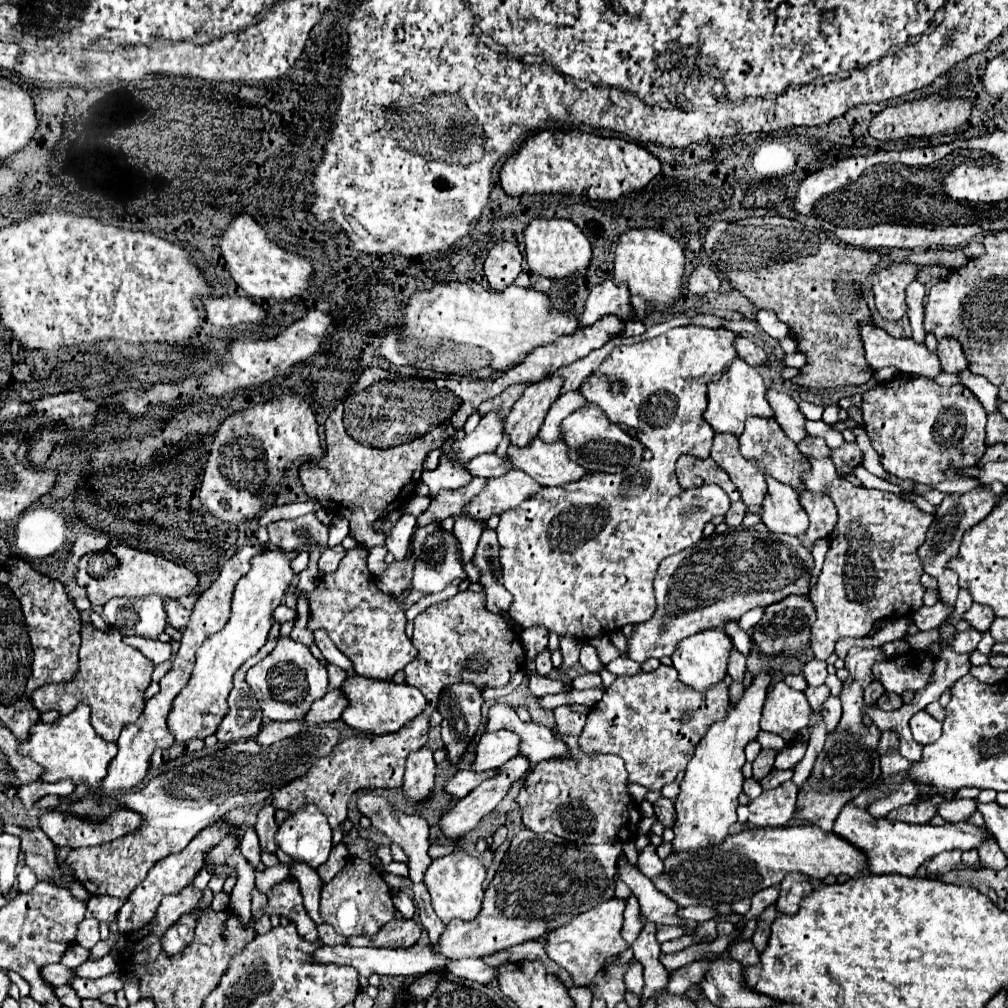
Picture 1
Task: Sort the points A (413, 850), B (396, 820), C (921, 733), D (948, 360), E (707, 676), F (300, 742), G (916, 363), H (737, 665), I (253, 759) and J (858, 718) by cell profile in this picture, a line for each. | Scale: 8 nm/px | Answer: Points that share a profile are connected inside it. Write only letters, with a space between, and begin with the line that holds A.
A B
C
D
E
F I
G
H
J

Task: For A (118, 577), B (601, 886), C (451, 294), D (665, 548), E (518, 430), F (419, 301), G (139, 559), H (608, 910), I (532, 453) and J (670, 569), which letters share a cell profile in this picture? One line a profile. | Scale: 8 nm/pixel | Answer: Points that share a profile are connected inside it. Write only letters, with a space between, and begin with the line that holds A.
A G
B
C F
D
E
H
I
J

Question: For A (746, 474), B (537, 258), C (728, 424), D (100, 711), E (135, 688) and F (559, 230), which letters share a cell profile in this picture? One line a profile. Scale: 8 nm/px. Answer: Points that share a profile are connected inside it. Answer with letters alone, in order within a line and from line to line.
A
B F
C
D E

